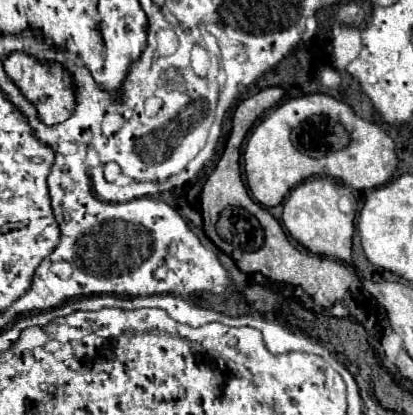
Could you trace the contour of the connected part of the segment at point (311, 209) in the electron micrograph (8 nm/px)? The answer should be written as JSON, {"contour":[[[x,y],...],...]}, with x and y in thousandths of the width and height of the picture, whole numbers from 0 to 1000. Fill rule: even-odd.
{"contour":[[[763,427],[748,436],[734,436],[719,446],[700,480],[685,492],[683,535],[705,561],[714,581],[724,581],[734,595],[743,595],[753,610],[816,619],[826,629],[850,634],[850,581],[860,557],[860,513],[864,513],[864,484],[855,465],[831,446],[792,427]],[[826,475],[850,480],[850,508],[831,513],[821,499]]]}

